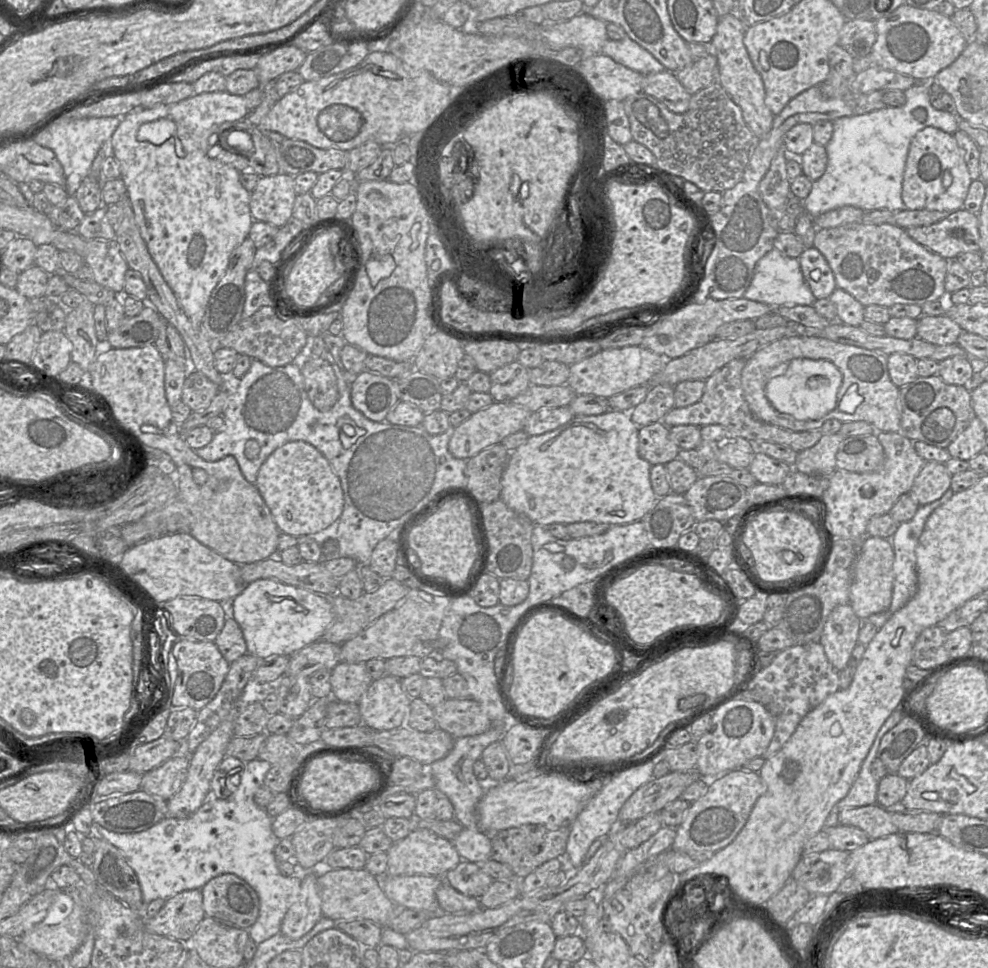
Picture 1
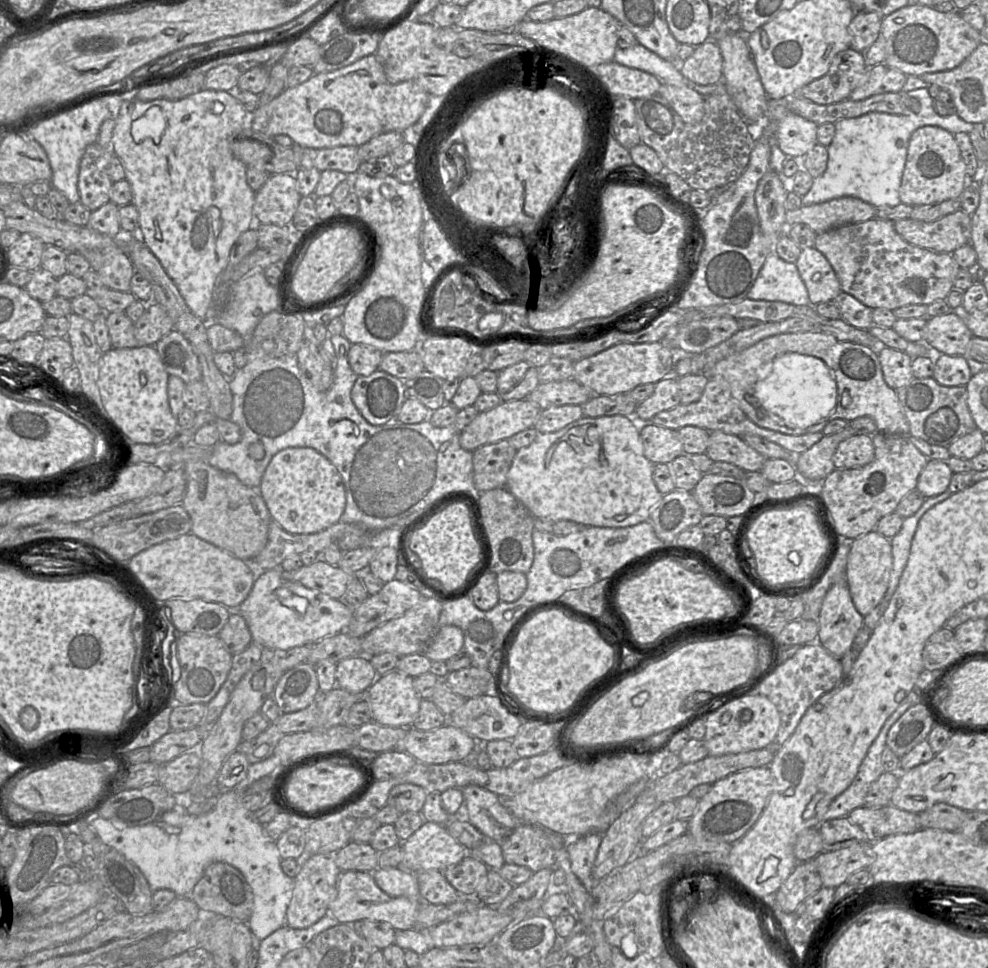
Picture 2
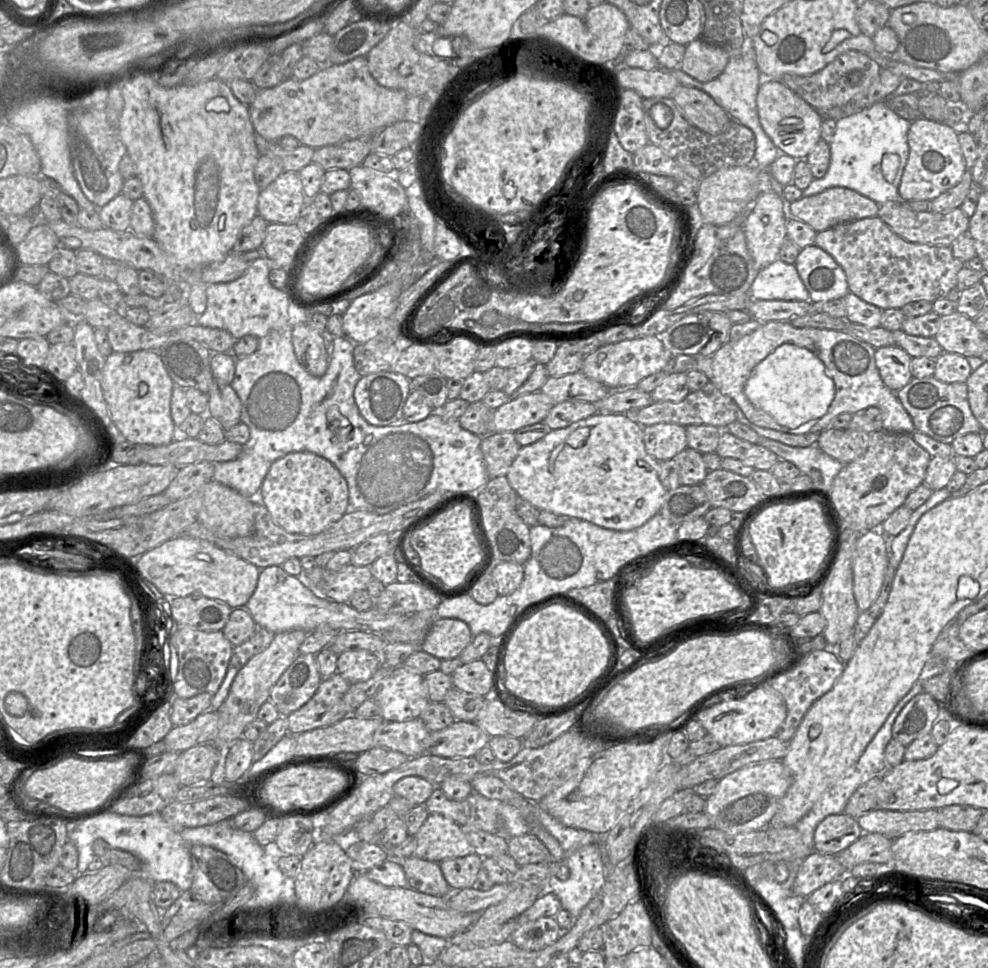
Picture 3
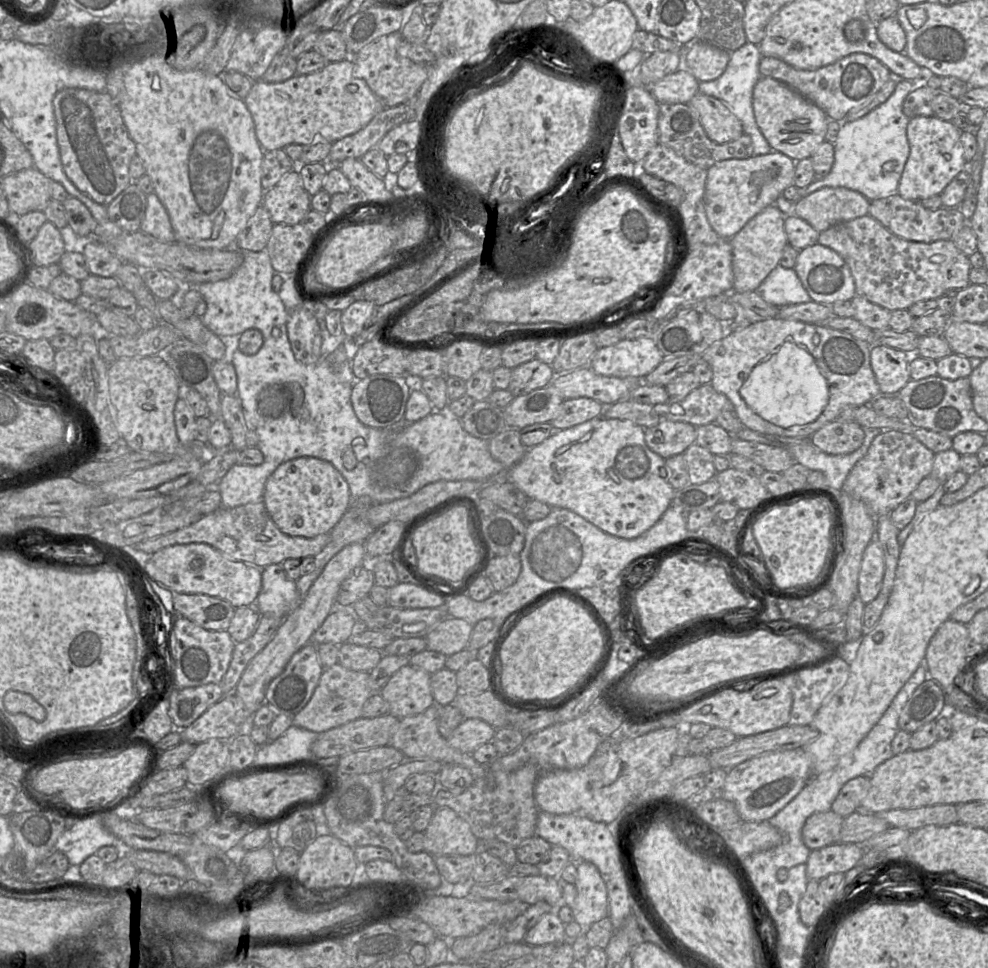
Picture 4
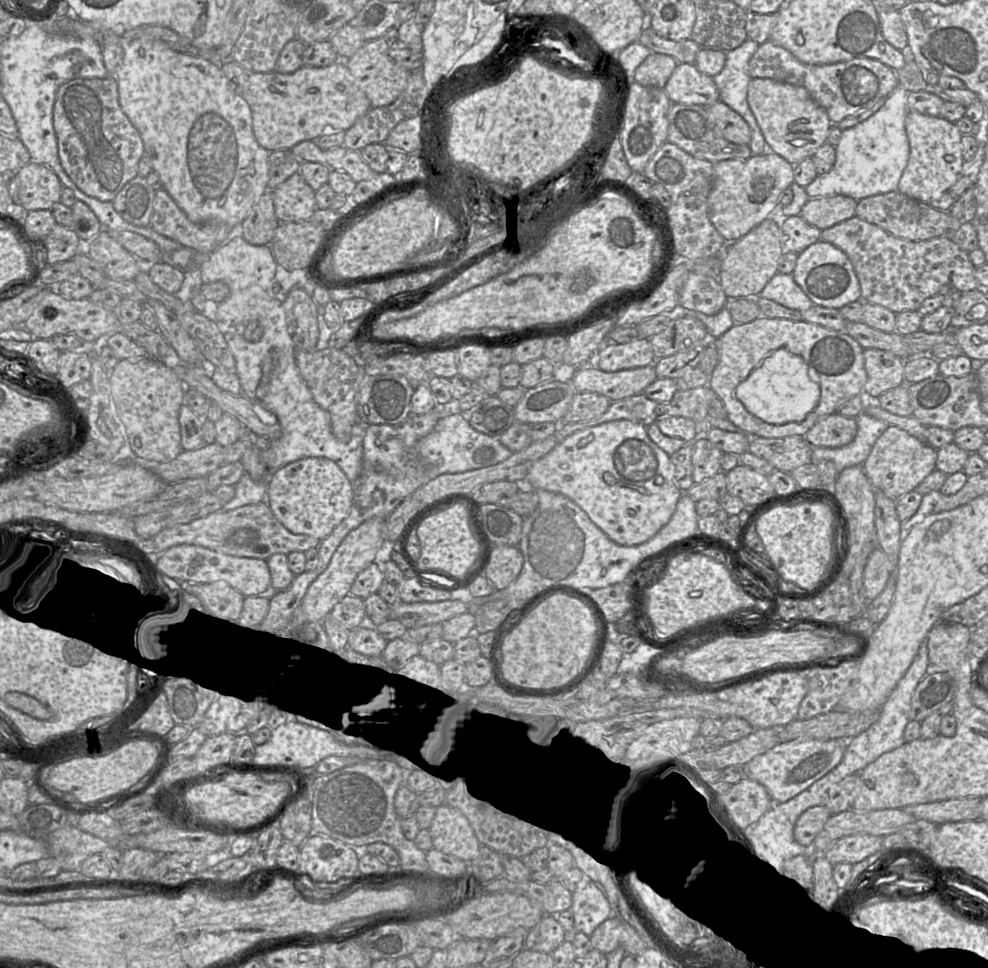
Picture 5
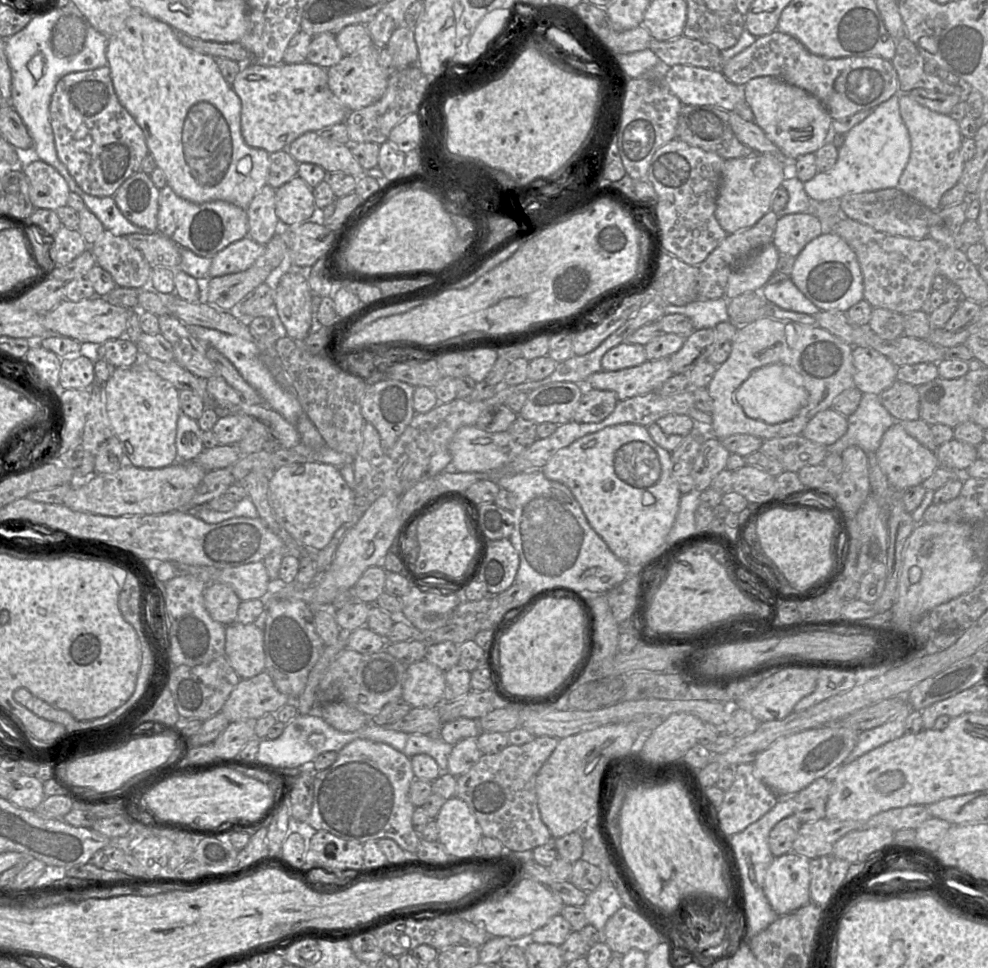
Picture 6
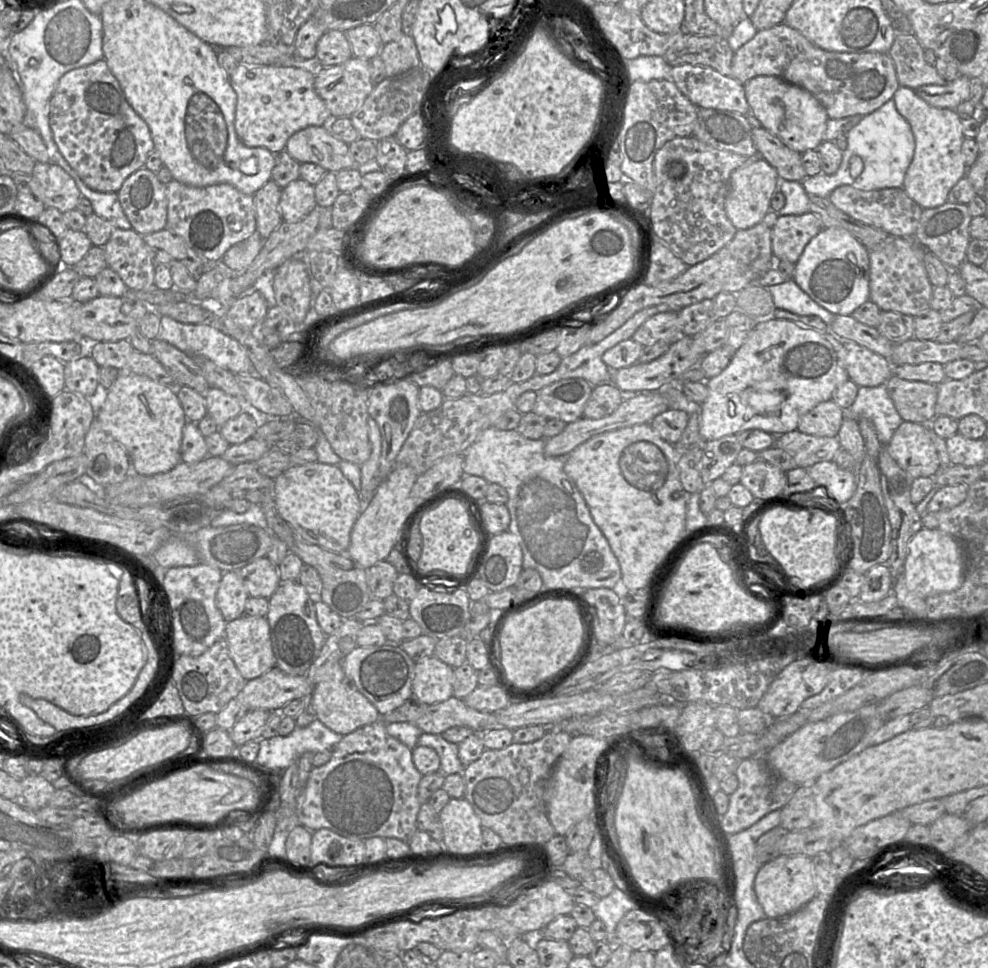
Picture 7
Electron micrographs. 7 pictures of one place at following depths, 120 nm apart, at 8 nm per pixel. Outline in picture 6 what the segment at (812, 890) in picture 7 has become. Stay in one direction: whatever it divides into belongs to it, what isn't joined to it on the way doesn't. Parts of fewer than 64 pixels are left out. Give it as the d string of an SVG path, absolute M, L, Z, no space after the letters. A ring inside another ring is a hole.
M794 852L775 857L764 880L764 894L778 916L811 902L810 860Z

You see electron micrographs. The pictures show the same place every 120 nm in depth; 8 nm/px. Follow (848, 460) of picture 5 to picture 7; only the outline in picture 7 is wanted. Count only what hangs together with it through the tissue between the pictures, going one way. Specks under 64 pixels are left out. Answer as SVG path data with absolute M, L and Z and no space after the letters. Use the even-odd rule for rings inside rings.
M885 384L876 387L859 387L857 397L846 415L856 421L861 418L870 420L877 432L877 438L883 446L887 446L896 429L904 421L897 412Z

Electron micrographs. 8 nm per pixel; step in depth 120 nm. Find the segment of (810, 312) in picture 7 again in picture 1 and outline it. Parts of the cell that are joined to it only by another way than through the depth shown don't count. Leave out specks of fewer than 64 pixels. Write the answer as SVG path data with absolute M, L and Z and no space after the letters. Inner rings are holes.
M773 248L755 265L753 277L743 298L767 304L772 308L780 306L812 305L816 298L805 281L798 258L783 255Z

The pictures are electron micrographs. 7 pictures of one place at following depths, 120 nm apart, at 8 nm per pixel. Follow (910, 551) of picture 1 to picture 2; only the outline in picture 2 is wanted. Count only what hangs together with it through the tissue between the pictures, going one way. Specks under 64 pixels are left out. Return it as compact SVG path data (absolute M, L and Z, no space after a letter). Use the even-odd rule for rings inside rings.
M947 489L937 496L926 498L915 514L904 518L900 531L890 539L892 547L892 570L890 573L890 584L886 593L887 598L890 598L888 602L890 602L895 593L900 577L907 564L912 540L920 519L930 508L948 499L951 495L952 493Z

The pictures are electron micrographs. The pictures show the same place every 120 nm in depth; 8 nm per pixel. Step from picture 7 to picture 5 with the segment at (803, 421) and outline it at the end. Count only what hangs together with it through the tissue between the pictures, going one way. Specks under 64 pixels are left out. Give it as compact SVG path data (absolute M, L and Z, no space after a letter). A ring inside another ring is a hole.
M833 413L819 419L804 436L812 447L843 447L853 441L857 433L855 418Z

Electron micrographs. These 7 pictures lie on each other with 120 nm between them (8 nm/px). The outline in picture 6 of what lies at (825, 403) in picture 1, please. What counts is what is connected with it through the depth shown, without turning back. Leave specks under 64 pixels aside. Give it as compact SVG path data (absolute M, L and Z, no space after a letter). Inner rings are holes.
M775 362L756 370L736 392L736 398L745 414L769 424L793 418L808 401L808 392L802 376L794 369Z

